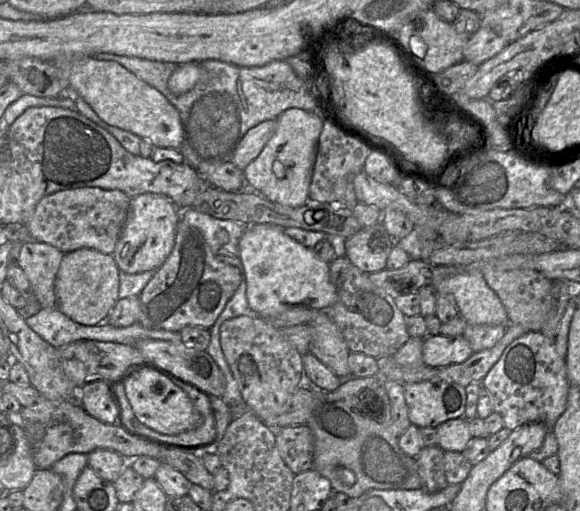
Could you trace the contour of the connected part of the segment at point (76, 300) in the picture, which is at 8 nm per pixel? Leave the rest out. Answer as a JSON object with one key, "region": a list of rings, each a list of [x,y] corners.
{"region":[[[80,248],[65,253],[55,277],[56,307],[73,321],[87,326],[105,322],[119,299],[119,268],[112,254]]]}

